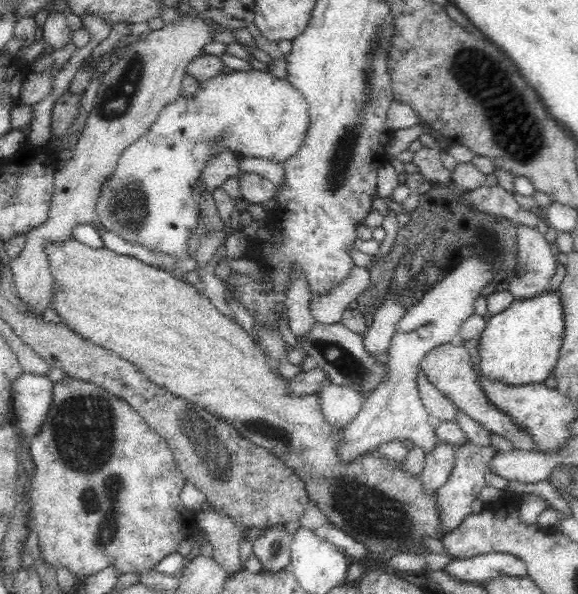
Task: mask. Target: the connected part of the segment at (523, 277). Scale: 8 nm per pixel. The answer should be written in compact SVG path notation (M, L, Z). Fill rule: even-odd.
M515 225L518 234L517 266L508 285L516 301L549 290L557 259L543 233L533 227Z

